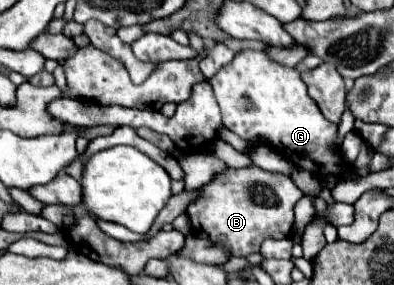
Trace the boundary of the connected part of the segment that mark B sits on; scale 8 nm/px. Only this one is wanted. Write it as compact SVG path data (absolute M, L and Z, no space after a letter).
M261 167L227 169L215 181L211 181L211 183L207 183L207 185L201 187L201 199L195 201L193 205L189 205L187 215L191 219L191 225L193 225L195 235L205 237L211 243L229 247L231 255L235 255L235 257L247 257L249 253L257 253L259 251L259 245L265 239L269 239L269 237L273 237L273 239L285 239L285 237L291 235L293 221L295 221L293 207L295 207L295 203L301 197L303 197L303 191L287 175L263 171Z

